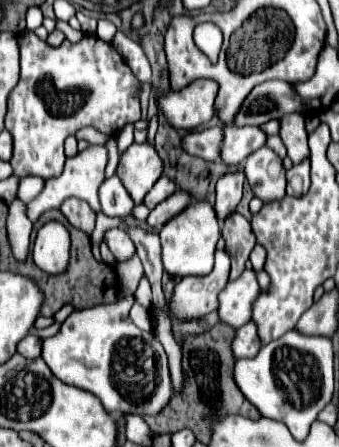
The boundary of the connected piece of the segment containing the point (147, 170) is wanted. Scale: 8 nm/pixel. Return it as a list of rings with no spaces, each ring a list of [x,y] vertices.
[[[149,143],[129,145],[117,165],[117,177],[135,203],[141,203],[153,183],[163,175],[163,163]]]

